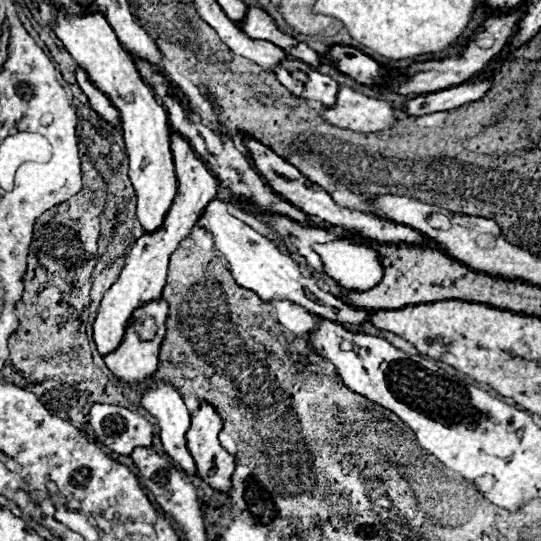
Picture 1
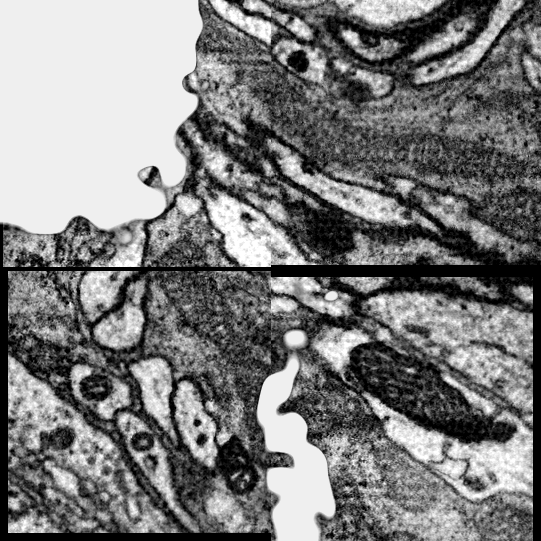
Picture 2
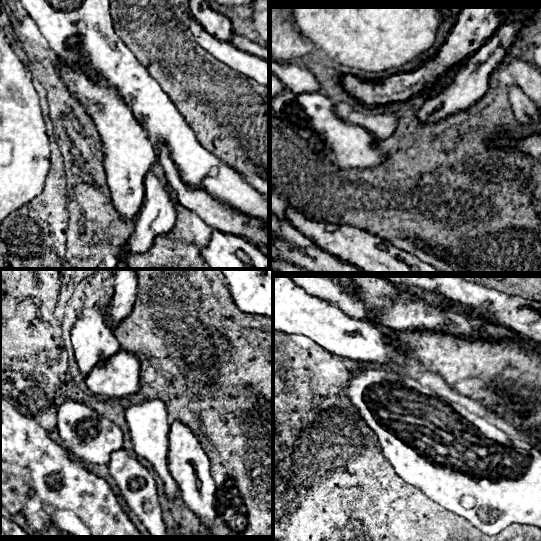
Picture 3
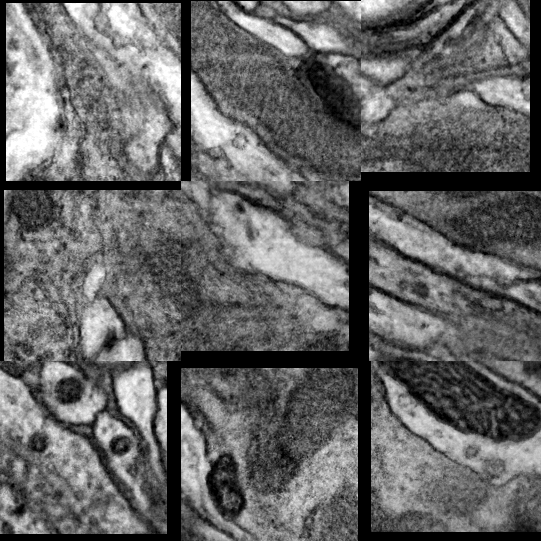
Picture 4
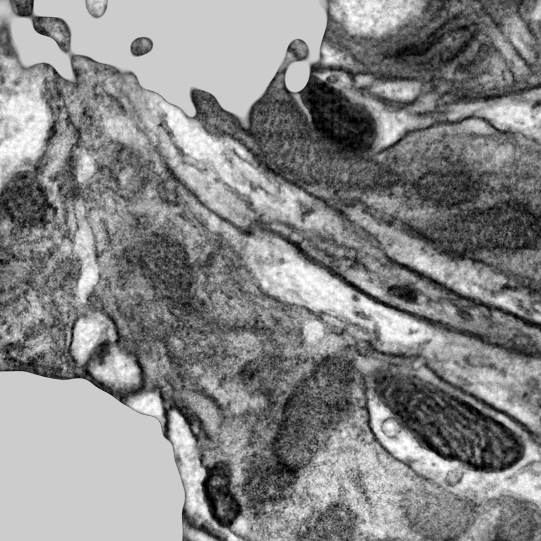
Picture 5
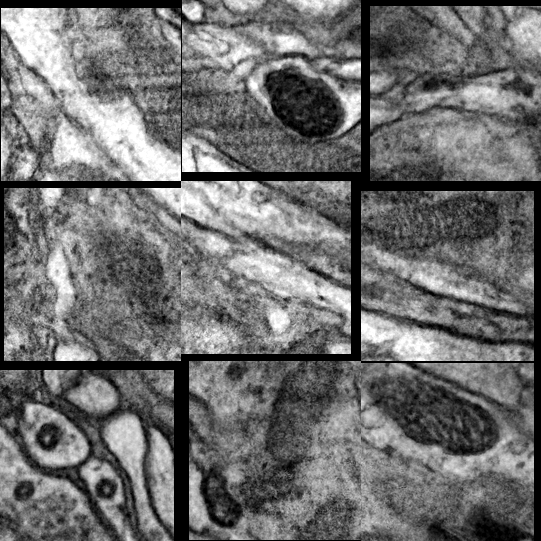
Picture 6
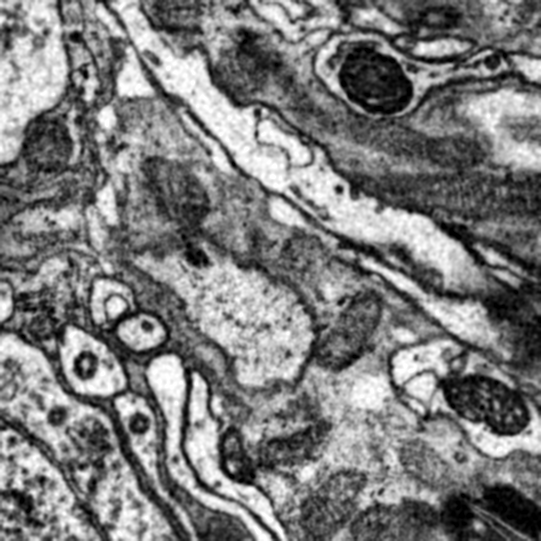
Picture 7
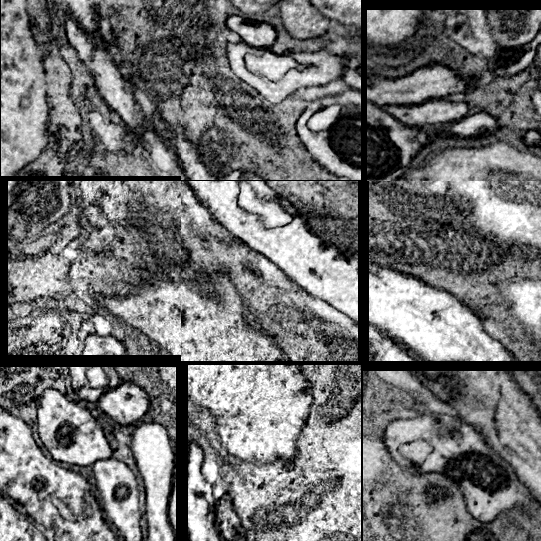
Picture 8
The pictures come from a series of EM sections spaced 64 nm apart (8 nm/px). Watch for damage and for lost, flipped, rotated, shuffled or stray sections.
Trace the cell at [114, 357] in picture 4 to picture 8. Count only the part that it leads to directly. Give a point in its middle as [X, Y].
[127, 402]

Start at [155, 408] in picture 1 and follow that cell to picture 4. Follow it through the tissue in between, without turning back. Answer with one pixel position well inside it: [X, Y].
[134, 388]

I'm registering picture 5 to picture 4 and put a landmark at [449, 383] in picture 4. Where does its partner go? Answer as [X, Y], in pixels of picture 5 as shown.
[433, 410]

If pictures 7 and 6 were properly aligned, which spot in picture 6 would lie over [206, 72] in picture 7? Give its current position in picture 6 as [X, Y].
[140, 132]

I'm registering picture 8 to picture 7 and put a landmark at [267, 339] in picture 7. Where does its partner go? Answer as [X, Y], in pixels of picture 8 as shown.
[261, 403]

